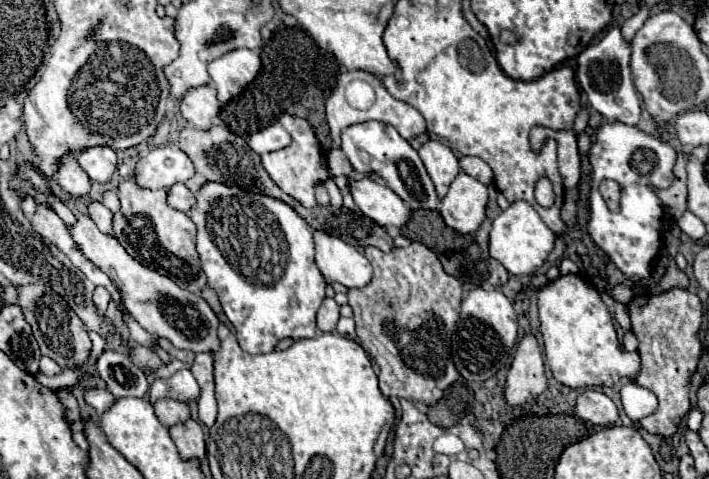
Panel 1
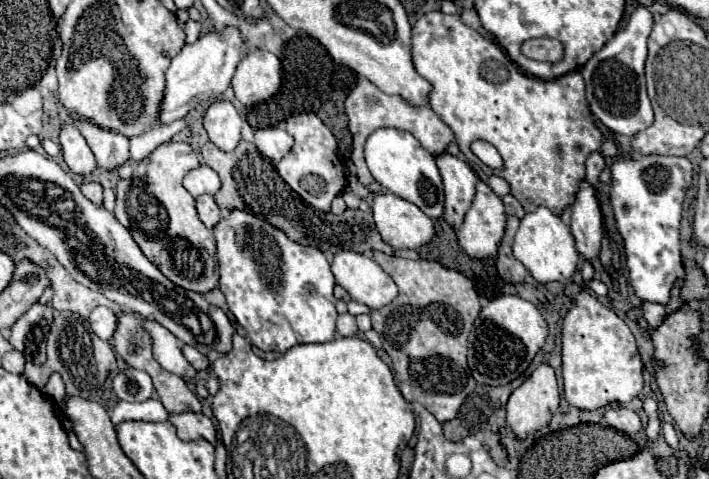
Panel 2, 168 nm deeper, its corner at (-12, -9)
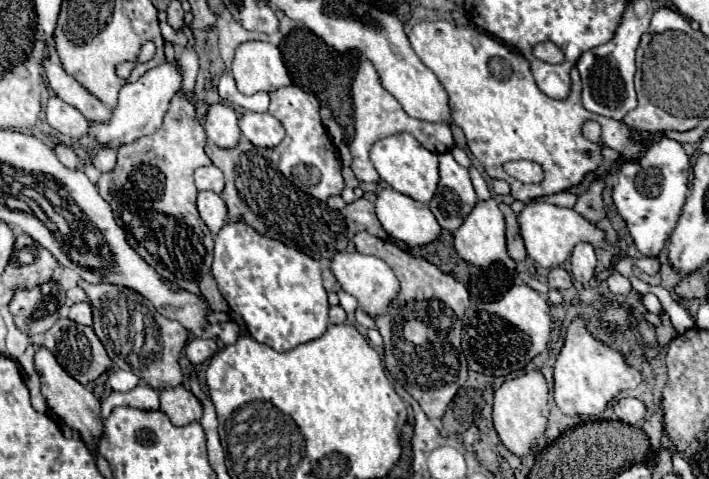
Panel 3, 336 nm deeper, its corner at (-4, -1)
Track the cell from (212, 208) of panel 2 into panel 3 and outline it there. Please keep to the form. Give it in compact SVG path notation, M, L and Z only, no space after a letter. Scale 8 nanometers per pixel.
M214 191L198 193L198 211L212 235L216 235L228 219L228 207L226 207L224 199L220 195L216 195Z

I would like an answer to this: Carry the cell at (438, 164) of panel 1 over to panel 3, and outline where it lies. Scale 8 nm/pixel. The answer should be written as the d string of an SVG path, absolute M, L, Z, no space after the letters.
M440 153L440 183L434 199L428 203L442 229L454 231L470 215L478 197L474 193L468 169L458 165L452 153Z

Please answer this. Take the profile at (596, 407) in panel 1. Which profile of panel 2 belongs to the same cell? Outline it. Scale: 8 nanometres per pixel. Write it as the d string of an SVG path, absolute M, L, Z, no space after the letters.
M618 405L608 407L604 411L604 423L622 431L622 433L628 433L628 435L636 435L642 429L642 423L640 423L638 415L632 409L618 407Z

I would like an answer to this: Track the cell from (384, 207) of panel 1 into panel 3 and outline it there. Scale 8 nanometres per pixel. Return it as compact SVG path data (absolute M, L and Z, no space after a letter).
M384 189L376 199L376 215L386 229L386 233L398 241L404 241L408 247L422 247L432 241L436 241L442 233L442 227L438 225L434 213L424 205L414 201L408 195L402 195L394 189Z

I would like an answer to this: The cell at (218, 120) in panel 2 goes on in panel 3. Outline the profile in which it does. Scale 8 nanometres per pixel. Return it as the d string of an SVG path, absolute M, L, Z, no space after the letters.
M224 103L210 105L204 129L208 137L222 149L232 149L240 141L238 115L230 105L224 105Z

